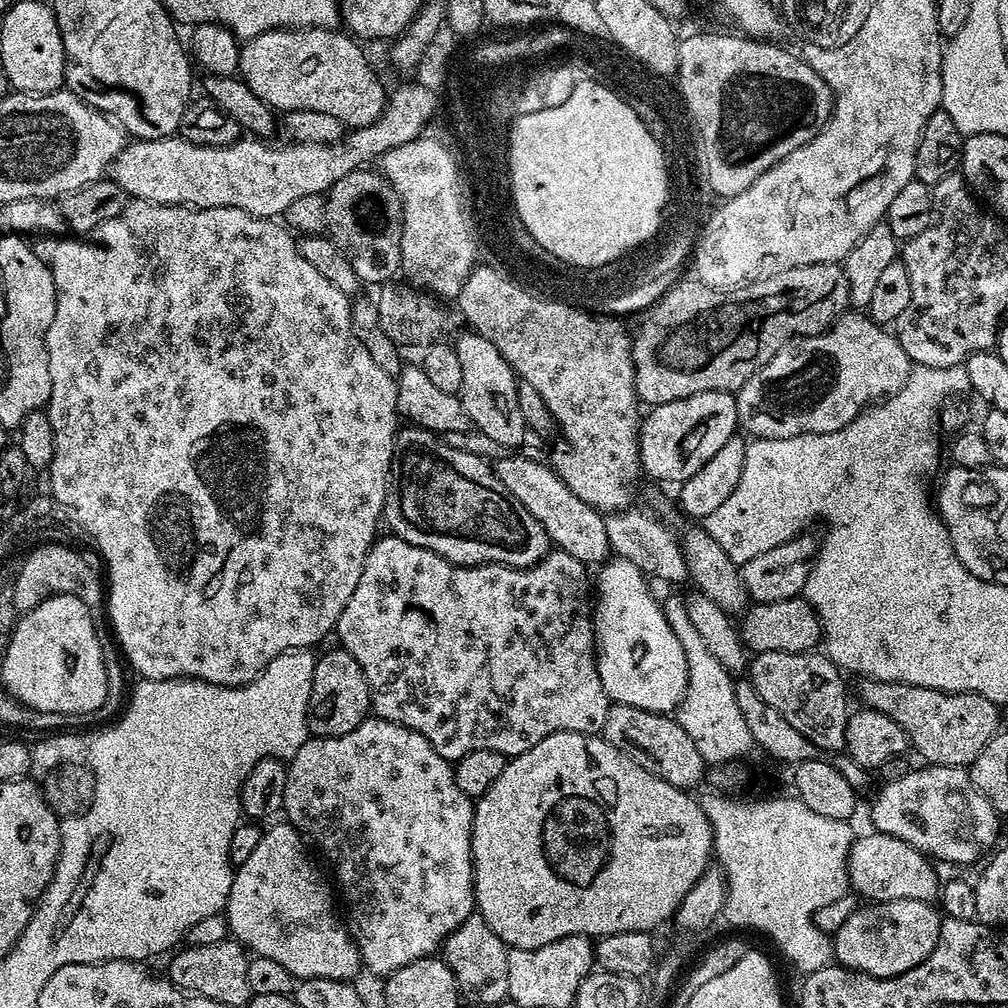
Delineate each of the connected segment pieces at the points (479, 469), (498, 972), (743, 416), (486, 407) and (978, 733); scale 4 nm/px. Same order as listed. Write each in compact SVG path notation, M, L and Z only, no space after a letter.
M415 426L401 427L396 433L396 445L394 446L394 454L392 455L392 471L388 481L388 497L384 503L383 519L388 520L391 535L402 538L406 542L410 542L414 546L422 546L422 550L430 550L434 554L438 554L442 558L446 558L446 562L451 564L460 564L464 568L475 568L477 564L501 564L507 568L529 568L544 559L550 551L550 541L546 530L538 522L538 518L534 518L534 514L530 514L530 510L526 510L526 506L522 506L522 502L518 502L518 498L514 498L514 494L510 494L510 490L506 490L506 486L502 486L502 482L496 476L496 469L491 463L487 464L480 456L475 456L472 452L467 452L464 448L451 448L448 444L443 444L441 437L434 432L428 432L425 428Z
M474 914L458 926L442 945L442 958L450 966L460 987L460 995L472 1004L500 1004L508 1000L510 990L510 949L486 926L479 914Z
M852 310L827 332L797 336L755 372L735 393L737 422L749 437L757 440L842 430L865 408L902 390L913 367L906 350L887 327Z
M465 330L454 347L458 354L458 363L462 366L462 386L459 390L460 401L466 414L472 420L472 428L480 431L488 440L501 444L504 450L516 450L526 435L526 427L518 406L516 386L518 377L494 346L477 332Z
M864 678L860 683L860 704L865 708L878 710L878 714L886 714L886 718L894 718L898 726L906 734L911 751L917 752L921 756L921 761L929 765L941 764L951 768L964 768L982 754L986 742L994 738L997 732L1001 731L1000 724L1001 709L990 698L982 698L982 694L973 692L943 692L934 690L926 686L914 686L913 684L903 684L902 682L886 682L885 680L873 680Z

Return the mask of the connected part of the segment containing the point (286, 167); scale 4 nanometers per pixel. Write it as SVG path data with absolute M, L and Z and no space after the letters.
M404 84L401 86L401 88L396 88L393 90L391 89L390 95L387 97L386 103L384 105L384 112L382 115L380 115L379 119L375 121L370 127L368 128L357 128L355 130L349 131L347 135L345 135L343 138L336 141L335 144L297 144L295 142L287 142L288 144L272 144L276 142L269 142L267 139L264 138L241 138L236 141L234 141L233 144L226 145L225 148L222 146L206 146L205 144L195 144L194 142L190 142L189 140L185 140L183 135L177 134L175 136L168 136L164 140L137 140L133 139L131 142L125 143L124 148L119 152L119 154L116 156L116 160L111 166L110 169L110 178L115 182L118 186L122 186L122 190L129 196L131 199L134 200L149 200L151 204L178 204L181 206L187 206L189 208L221 208L222 206L230 206L231 208L237 208L238 210L246 210L251 214L251 216L267 216L269 218L276 218L279 217L281 214L283 214L287 208L290 206L292 202L297 201L298 199L303 198L304 195L318 195L318 194L324 194L327 193L329 188L332 188L334 186L334 182L338 182L342 178L346 178L346 174L350 174L351 172L355 172L357 170L363 169L370 160L375 161L377 158L384 155L385 152L388 151L389 148L397 148L398 146L402 146L406 142L410 142L411 140L419 140L421 137L425 135L424 127L427 126L428 123L432 120L432 115L434 115L436 112L436 96L434 93L431 92L430 89L427 88L424 84Z

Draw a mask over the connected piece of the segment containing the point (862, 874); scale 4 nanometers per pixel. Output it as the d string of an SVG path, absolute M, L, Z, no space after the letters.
M868 830L865 836L857 835L848 855L848 882L856 896L868 902L887 902L890 900L935 901L938 896L938 881L933 861L914 846L902 842L885 832Z

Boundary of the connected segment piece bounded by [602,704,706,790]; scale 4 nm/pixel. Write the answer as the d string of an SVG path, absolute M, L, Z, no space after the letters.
M612 704L606 714L606 726L602 735L615 748L622 750L626 758L638 762L642 770L662 778L662 782L670 782L670 786L692 790L699 780L705 779L706 765L702 754L698 754L690 734L682 730L679 719L671 715L638 710L638 706Z

